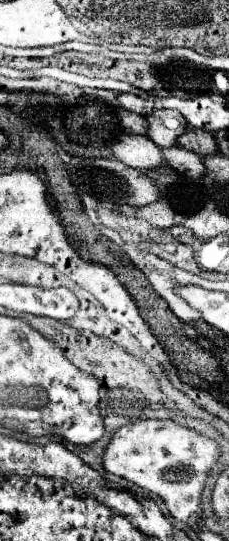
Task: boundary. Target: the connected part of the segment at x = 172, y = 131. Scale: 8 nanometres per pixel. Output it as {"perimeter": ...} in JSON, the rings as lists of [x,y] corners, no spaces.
{"perimeter":[[[153,110],[147,116],[149,122],[149,138],[163,150],[171,146],[179,146],[177,138],[187,132],[187,122],[177,114],[177,110]]]}

